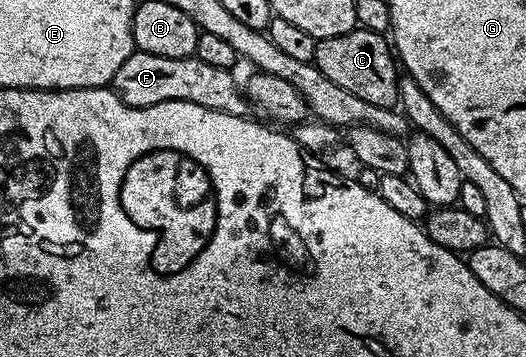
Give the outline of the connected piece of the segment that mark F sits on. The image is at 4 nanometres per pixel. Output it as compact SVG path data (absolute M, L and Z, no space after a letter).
M135 50L117 70L112 86L121 100L133 108L147 108L162 101L186 101L205 109L246 116L250 110L249 101L232 75L229 69L211 66L195 56L188 59L162 58Z

